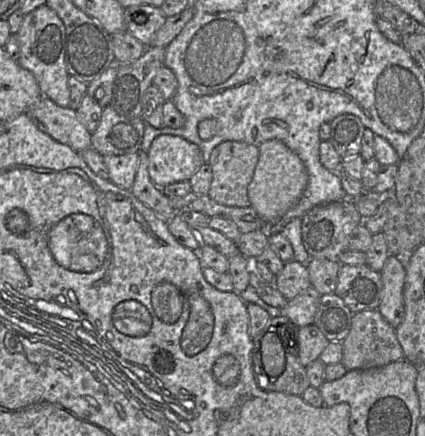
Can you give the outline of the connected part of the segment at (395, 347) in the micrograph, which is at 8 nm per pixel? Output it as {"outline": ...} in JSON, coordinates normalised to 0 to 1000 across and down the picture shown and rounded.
{"outline":[[[859,709],[831,718],[826,750],[805,782],[802,833],[816,849],[875,846],[951,823],[946,796],[925,752],[887,709]]]}

